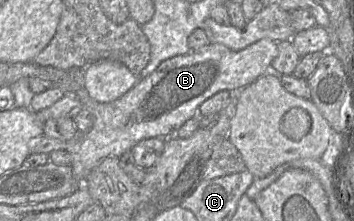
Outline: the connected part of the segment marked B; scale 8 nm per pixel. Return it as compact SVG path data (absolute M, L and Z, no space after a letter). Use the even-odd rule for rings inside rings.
M263 38L243 50L233 51L221 44L210 43L199 51L189 51L163 61L158 68L140 79L122 97L109 103L92 100L85 88L76 92L84 107L94 115L94 124L86 133L77 132L68 141L38 136L28 143L30 154L48 154L65 150L72 156L70 164L73 175L82 186L89 172L103 159L120 158L140 141L149 138L173 137L176 131L189 119L198 114L199 106L220 91L239 92L259 77L265 75L272 61L278 55L278 42Z

